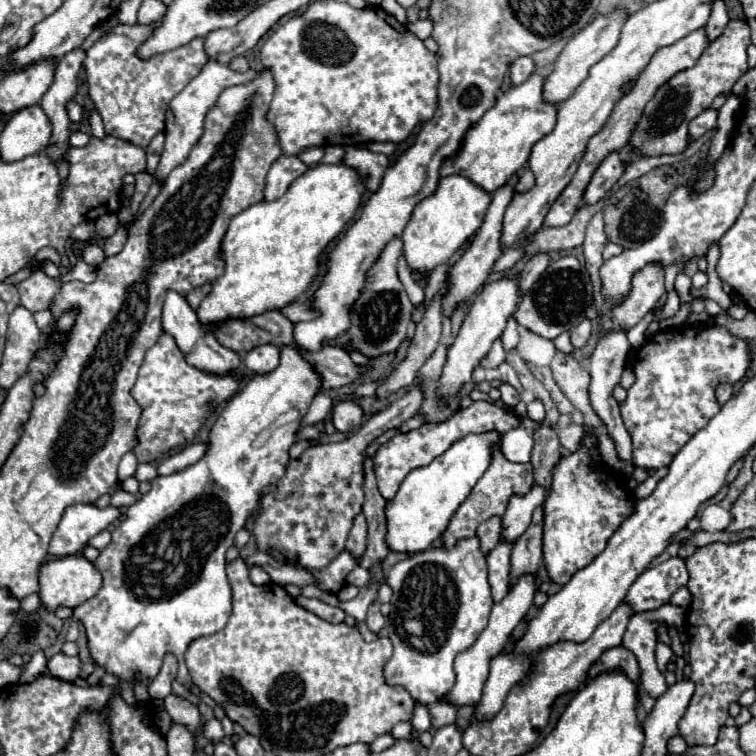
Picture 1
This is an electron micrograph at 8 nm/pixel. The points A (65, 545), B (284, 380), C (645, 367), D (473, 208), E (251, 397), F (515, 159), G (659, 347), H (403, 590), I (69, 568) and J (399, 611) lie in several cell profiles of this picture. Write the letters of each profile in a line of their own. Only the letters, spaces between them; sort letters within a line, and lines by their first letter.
A
B E
C G
D
F
H J
I

